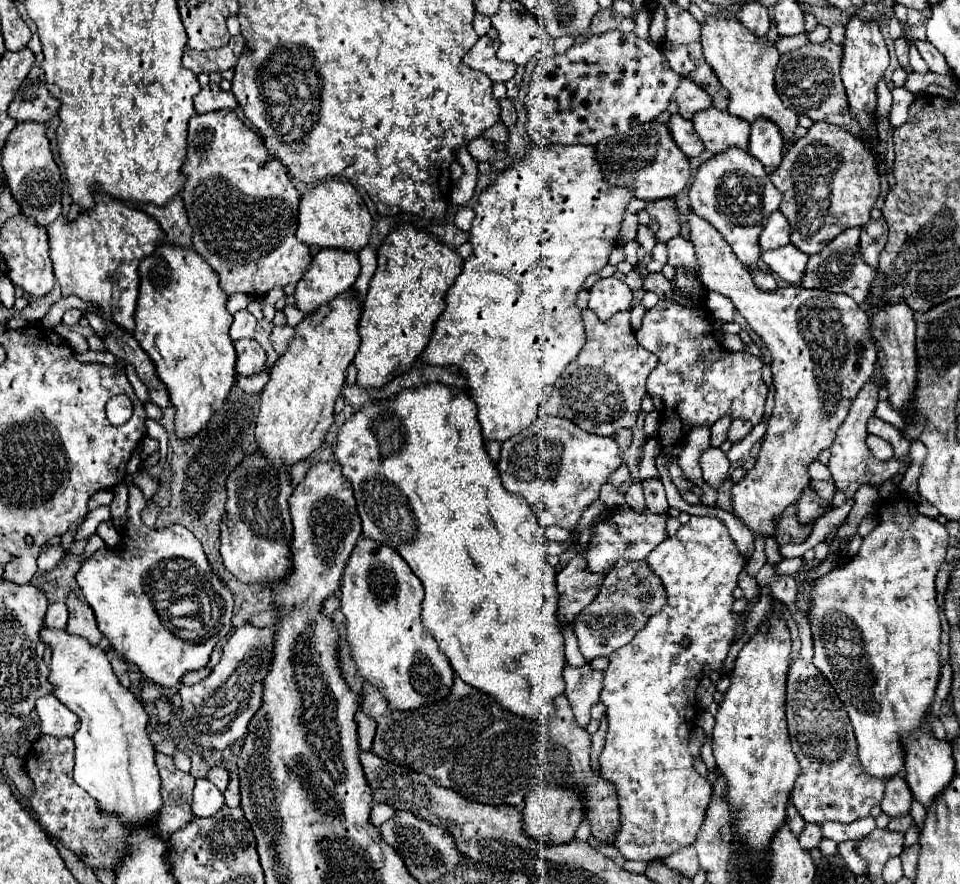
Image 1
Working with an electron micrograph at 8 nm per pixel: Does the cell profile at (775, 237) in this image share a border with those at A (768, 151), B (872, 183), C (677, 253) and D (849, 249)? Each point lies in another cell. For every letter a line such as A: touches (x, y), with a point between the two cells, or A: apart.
A: apart
B: touches (788, 223)
C: apart
D: apart

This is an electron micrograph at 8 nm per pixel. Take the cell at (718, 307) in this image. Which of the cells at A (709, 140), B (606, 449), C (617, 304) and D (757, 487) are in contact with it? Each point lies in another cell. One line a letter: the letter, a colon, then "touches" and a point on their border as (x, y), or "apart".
A: apart
B: apart
C: apart
D: touches (724, 296)

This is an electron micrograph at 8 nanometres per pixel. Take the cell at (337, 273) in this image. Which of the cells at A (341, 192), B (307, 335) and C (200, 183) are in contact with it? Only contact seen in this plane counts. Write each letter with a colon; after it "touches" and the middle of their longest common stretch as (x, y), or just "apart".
A: touches (340, 248)
B: touches (328, 301)
C: touches (304, 271)

